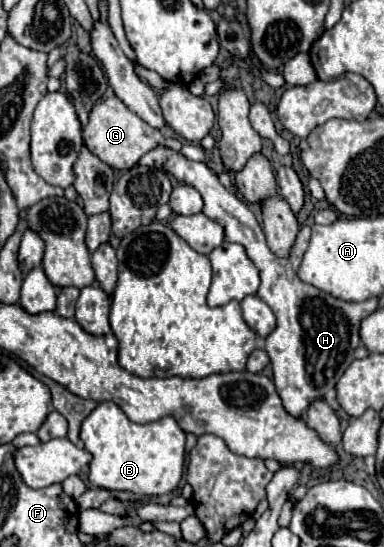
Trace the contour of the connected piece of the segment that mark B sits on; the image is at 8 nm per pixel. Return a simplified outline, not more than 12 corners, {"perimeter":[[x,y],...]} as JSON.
{"perimeter":[[114,401],[82,423],[90,483],[164,495],[184,473],[174,417],[138,425]]}

